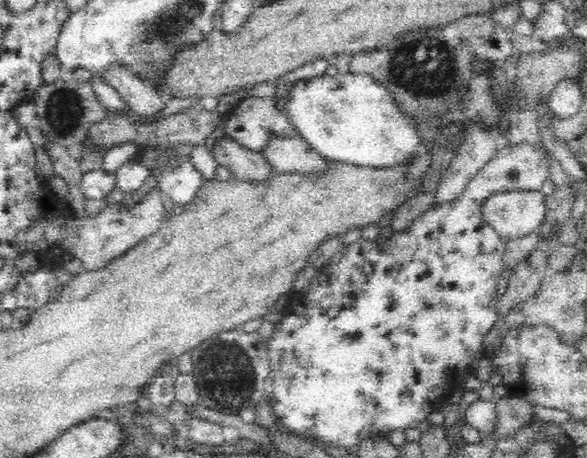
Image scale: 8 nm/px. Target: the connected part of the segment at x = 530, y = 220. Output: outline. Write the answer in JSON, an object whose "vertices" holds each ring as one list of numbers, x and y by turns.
{"vertices":[[541,190,499,193,485,203,484,217,499,234,516,239,540,230,549,212,546,200,547,195]]}

